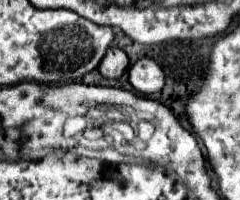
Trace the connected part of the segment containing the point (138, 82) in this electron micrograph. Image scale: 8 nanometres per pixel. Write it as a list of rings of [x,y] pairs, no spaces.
[[[142,58],[138,60],[130,70],[128,70],[128,80],[130,84],[140,92],[140,94],[156,94],[164,88],[164,72],[160,64],[152,58]]]

